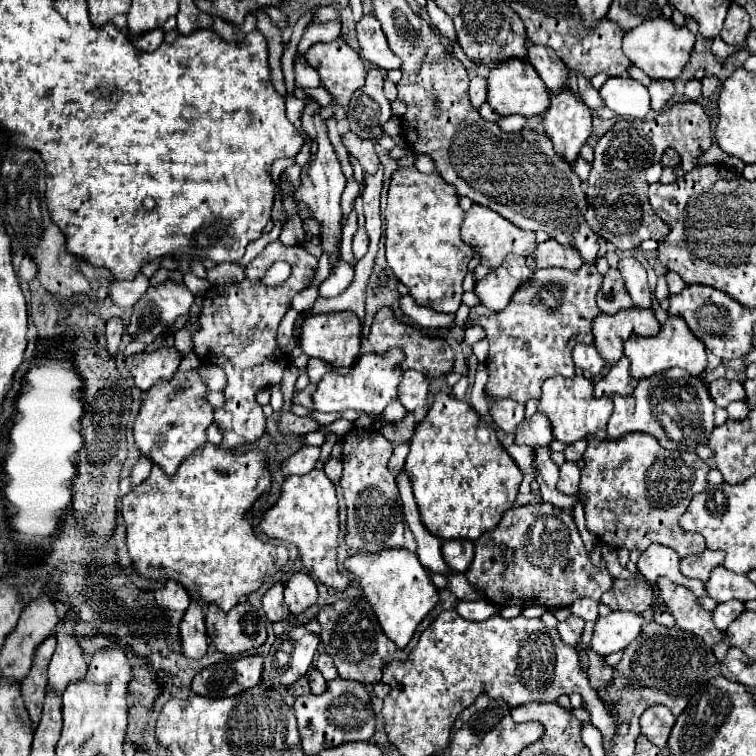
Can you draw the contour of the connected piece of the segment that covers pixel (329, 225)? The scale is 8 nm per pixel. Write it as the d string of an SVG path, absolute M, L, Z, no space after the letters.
M312 98L306 100L304 110L302 110L302 130L308 134L308 138L312 140L312 156L310 162L302 168L302 184L296 190L296 198L306 202L306 206L312 210L314 218L322 224L322 250L328 254L338 252L340 246L340 220L342 220L342 208L340 208L340 196L342 190L346 186L346 176L342 172L340 160L332 148L332 142L328 138L328 128L326 128L326 120L320 118L320 104Z

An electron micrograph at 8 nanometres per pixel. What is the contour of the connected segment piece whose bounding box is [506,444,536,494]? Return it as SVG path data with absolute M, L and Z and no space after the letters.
M512 444L506 448L508 454L514 458L514 462L520 466L522 474L524 474L524 480L520 484L520 494L526 494L530 492L530 484L534 482L536 478L536 468L534 468L534 450L528 448L528 446L518 446L518 444Z

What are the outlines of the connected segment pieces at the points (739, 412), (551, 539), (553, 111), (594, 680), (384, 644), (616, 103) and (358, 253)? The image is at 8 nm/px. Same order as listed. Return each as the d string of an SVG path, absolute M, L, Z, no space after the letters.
M732 402L726 410L728 410L728 418L730 418L730 420L744 420L744 418L748 416L748 412L750 412L750 410L744 406L744 402Z
M528 504L528 506L512 506L504 512L502 520L494 530L484 532L474 542L476 554L466 570L466 578L472 586L482 590L490 602L506 604L506 606L544 606L548 610L570 606L578 596L590 596L600 600L600 596L612 588L612 576L604 568L604 572L594 566L584 550L582 538L574 524L572 514L564 514L564 510L552 504Z
M564 86L560 94L554 94L550 100L548 112L544 114L544 130L554 150L568 162L574 162L592 132L592 112Z
M590 646L578 648L578 650L580 652L586 652L586 656L588 656L588 680L590 680L592 690L600 692L600 690L608 688L612 684L612 678L614 678L616 668L614 666L608 666L606 664L606 656L596 654Z
M346 598L336 600L334 604L322 606L318 616L320 624L320 638L322 648L326 654L332 656L338 674L346 680L356 680L362 684L376 684L380 682L380 670L392 660L406 660L408 654L400 650L380 628L378 618L366 598Z
M630 76L608 78L600 88L600 96L606 106L620 116L644 118L650 112L650 96L646 86Z
M360 226L358 232L354 234L352 250L354 250L354 256L356 256L356 258L362 258L362 256L366 254L366 250L368 250L368 234L366 234L366 230L364 230L362 226Z

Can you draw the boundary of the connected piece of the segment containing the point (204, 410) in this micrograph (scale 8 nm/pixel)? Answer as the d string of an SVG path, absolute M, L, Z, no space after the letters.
M178 370L172 376L172 380L160 380L160 382L156 382L156 386L152 386L152 390L142 394L142 408L134 422L134 438L136 438L136 444L142 450L142 454L146 454L152 462L156 462L160 468L164 468L164 472L168 476L172 476L176 472L176 468L180 466L180 462L184 458L188 458L188 454L192 454L194 450L198 450L206 444L206 428L210 424L214 424L214 408L206 400L206 394L208 394L206 382L200 380L200 376L196 376L196 370L190 370L190 372Z

